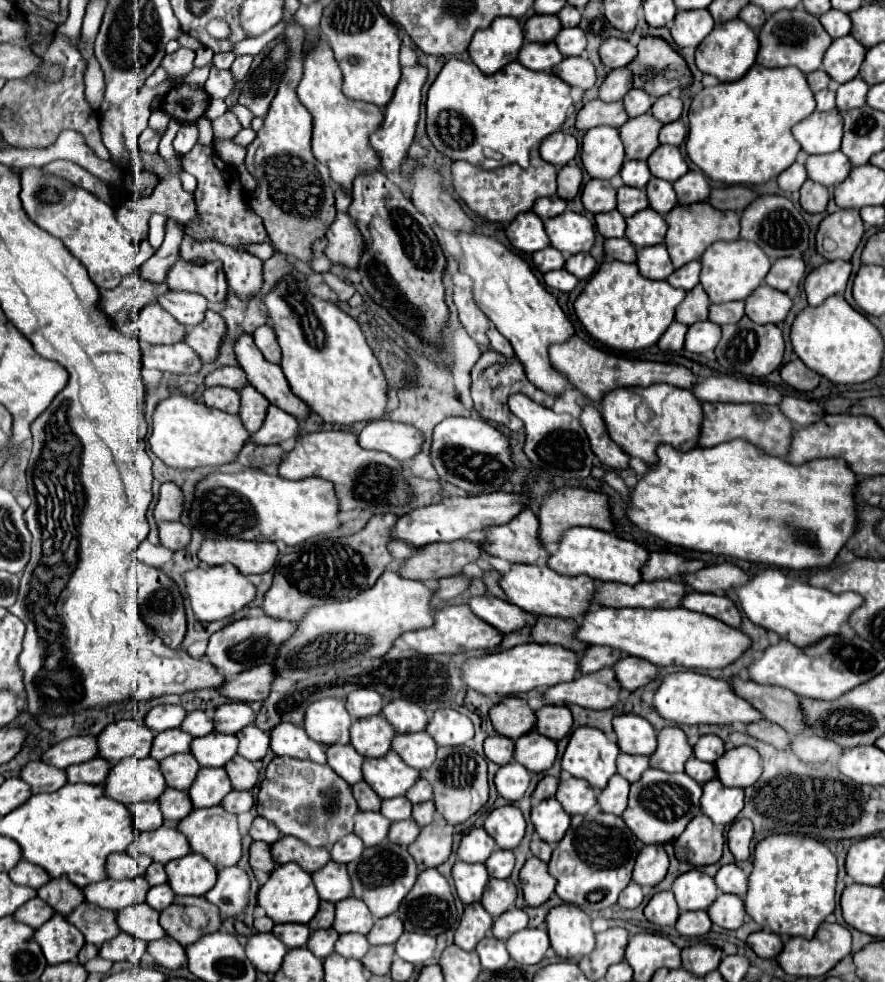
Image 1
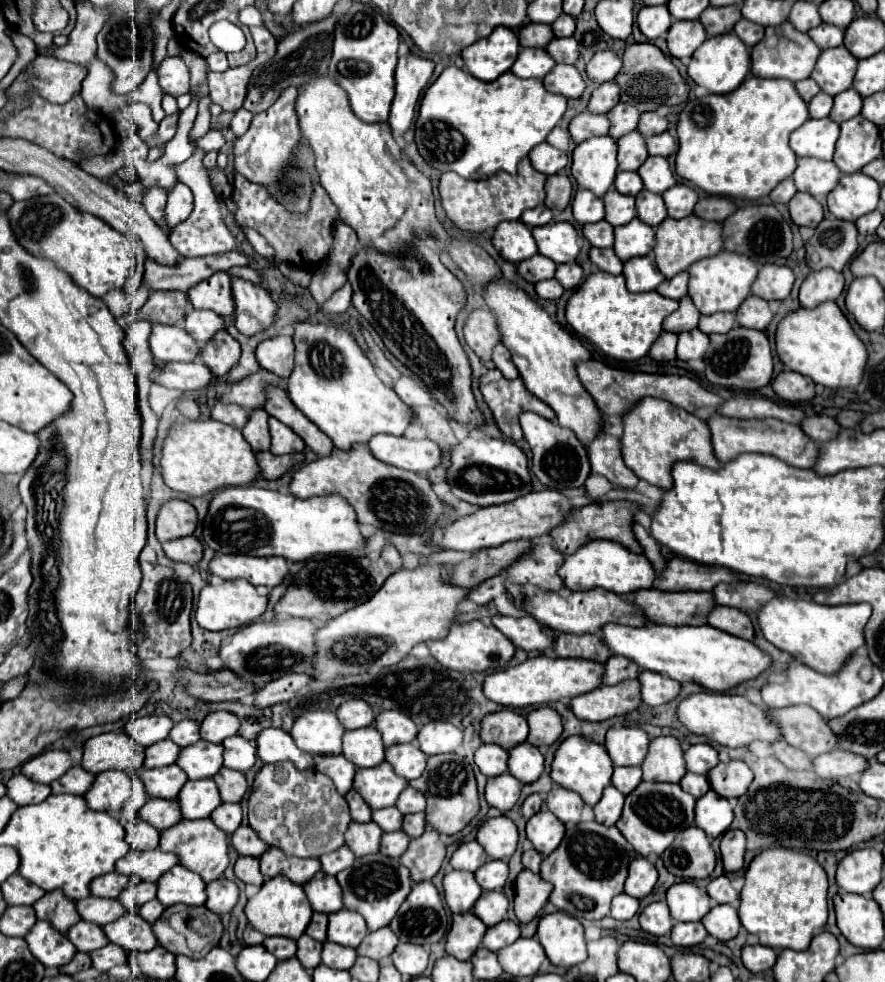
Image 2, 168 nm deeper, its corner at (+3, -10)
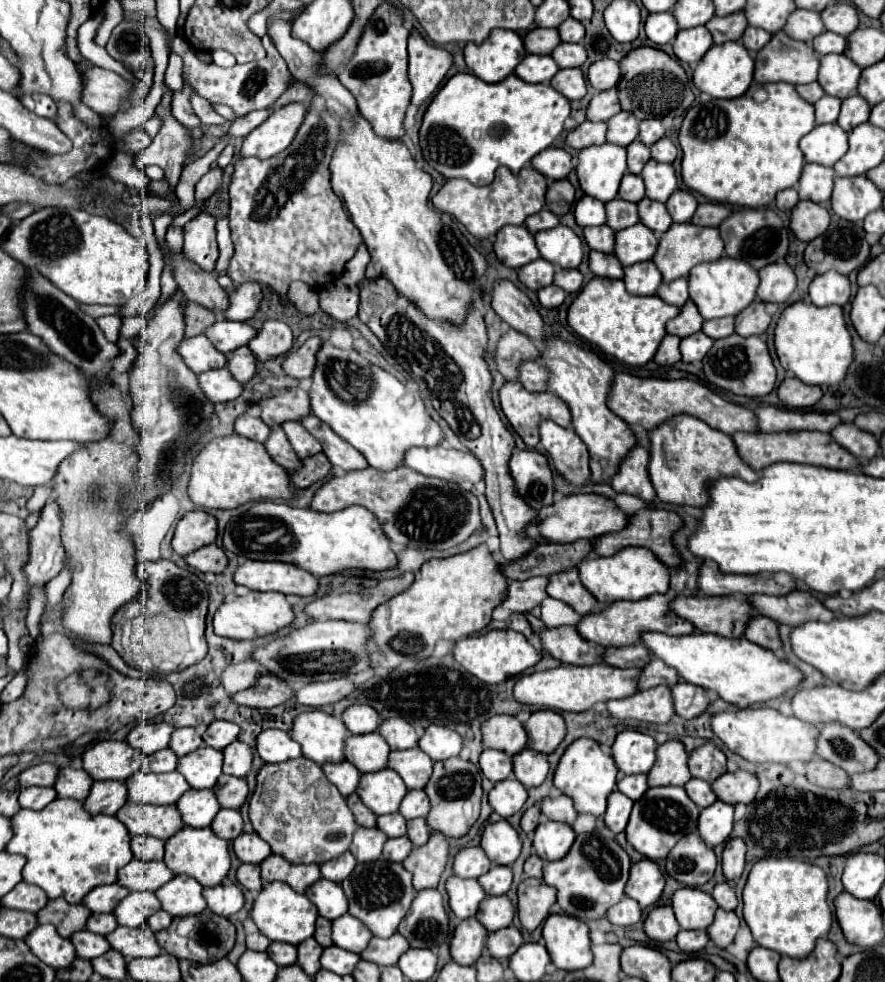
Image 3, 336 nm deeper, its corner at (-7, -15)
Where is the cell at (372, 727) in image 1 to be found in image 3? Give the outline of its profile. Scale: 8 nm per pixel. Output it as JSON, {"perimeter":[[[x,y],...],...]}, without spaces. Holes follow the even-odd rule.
{"perimeter":[[[378,731],[366,735],[350,735],[346,739],[344,755],[360,773],[374,773],[388,767],[390,747],[384,743]]]}

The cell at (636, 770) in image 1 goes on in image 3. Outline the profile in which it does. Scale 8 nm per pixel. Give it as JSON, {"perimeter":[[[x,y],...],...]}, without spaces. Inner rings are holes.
{"perimeter":[[[626,775],[618,781],[618,791],[622,791],[632,801],[640,799],[646,793],[646,789],[648,789],[646,775]]]}

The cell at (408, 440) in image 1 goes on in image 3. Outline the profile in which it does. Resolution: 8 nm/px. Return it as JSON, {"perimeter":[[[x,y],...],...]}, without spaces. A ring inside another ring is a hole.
{"perimeter":[[[412,447],[404,455],[404,465],[410,469],[426,475],[426,477],[436,477],[444,481],[472,481],[478,483],[482,475],[482,465],[472,453],[448,449],[448,447],[426,447],[418,449]]]}

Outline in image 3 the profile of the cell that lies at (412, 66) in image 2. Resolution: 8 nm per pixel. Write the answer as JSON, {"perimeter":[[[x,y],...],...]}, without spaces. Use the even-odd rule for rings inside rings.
{"perimeter":[[[416,31],[408,39],[408,77],[412,83],[412,107],[420,107],[442,83],[452,65],[452,55],[432,47]]]}

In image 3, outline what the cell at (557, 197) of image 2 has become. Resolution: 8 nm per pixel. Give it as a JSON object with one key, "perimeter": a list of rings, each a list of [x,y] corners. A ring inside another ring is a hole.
{"perimeter":[[[562,179],[562,181],[552,181],[550,187],[548,187],[548,193],[546,193],[546,207],[562,217],[570,211],[572,203],[574,203],[574,197],[576,197],[576,189],[572,187],[572,183],[568,179]]]}

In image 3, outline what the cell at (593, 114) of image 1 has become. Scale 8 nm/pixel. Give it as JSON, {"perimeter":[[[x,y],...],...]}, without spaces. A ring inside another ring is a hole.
{"perimeter":[[[584,121],[574,131],[568,133],[566,143],[574,149],[584,149],[584,147],[590,147],[590,145],[602,145],[602,143],[606,143],[606,131],[608,131],[606,123]]]}

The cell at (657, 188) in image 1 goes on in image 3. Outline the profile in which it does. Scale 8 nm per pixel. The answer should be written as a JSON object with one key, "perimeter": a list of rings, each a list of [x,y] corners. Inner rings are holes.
{"perimeter":[[[644,197],[638,203],[638,211],[640,211],[640,223],[644,223],[654,233],[664,233],[672,225],[672,217],[670,217],[666,205],[660,201],[652,201],[652,199]]]}

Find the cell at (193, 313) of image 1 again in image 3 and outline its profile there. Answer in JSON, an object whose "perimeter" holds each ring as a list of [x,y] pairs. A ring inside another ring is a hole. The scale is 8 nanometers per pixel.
{"perimeter":[[[216,321],[204,331],[204,335],[210,339],[210,343],[214,343],[218,351],[226,355],[242,345],[248,345],[248,341],[256,335],[256,329],[252,329],[248,323]]]}

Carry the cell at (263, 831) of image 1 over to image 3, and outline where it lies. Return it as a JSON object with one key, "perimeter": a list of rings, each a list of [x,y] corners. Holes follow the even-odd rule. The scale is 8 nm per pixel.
{"perimeter":[[[244,833],[234,839],[234,853],[242,863],[262,863],[266,857],[270,857],[272,849],[256,833]]]}

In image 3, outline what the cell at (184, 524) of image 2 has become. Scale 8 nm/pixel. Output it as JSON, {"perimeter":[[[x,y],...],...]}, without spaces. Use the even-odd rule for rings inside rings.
{"perimeter":[[[190,511],[176,525],[172,549],[184,557],[190,551],[210,545],[216,539],[216,535],[218,535],[218,525],[212,515],[208,515],[206,511]]]}

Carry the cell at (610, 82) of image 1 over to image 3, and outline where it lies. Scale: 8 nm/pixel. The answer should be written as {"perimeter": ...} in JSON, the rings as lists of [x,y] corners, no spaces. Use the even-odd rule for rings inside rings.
{"perimeter":[[[608,89],[608,91],[602,91],[602,93],[598,93],[598,95],[592,97],[592,101],[588,105],[586,117],[590,121],[608,121],[616,113],[620,113],[618,91],[616,89]]]}

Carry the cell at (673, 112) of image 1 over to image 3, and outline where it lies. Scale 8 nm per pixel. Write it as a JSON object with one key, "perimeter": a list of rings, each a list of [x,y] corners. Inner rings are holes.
{"perimeter":[[[646,119],[640,123],[640,135],[638,139],[644,143],[644,145],[654,145],[658,139],[664,137],[664,127],[660,123],[660,119]]]}

